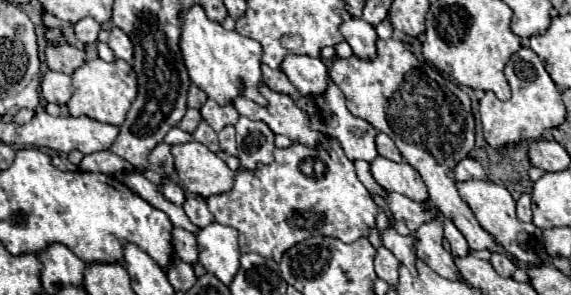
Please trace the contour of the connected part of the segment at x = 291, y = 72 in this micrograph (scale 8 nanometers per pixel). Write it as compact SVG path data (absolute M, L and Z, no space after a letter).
M284 56L280 70L298 88L300 94L318 94L326 90L326 66L320 58L312 56Z

